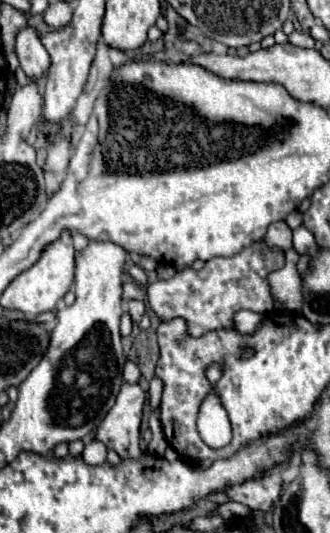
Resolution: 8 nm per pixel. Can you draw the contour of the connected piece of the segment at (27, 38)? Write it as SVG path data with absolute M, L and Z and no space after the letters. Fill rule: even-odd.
M28 26L16 36L16 54L20 60L20 68L26 72L30 80L38 80L48 74L50 56L42 46L42 42L38 40L34 28Z

